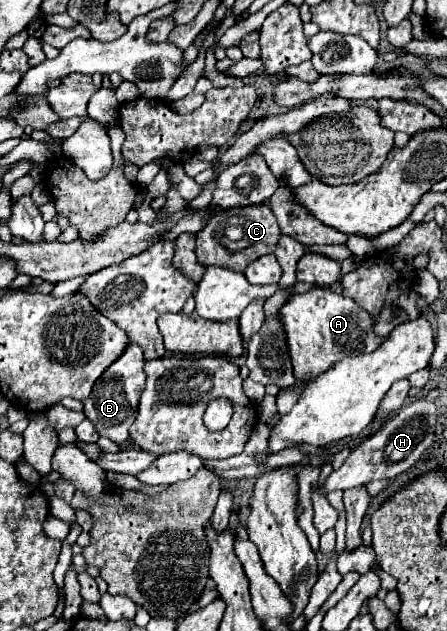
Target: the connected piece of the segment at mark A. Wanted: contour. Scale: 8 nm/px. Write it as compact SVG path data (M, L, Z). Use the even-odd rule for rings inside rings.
M311 288L305 294L295 294L279 310L283 332L287 336L289 356L293 362L293 374L297 382L307 382L317 378L321 372L329 370L335 362L345 356L357 356L373 352L385 338L373 334L371 316L361 312L361 308L341 294L329 288Z

